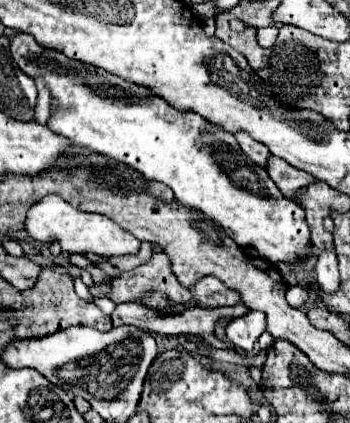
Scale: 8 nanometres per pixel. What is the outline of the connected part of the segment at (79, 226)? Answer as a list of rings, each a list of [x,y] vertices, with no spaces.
[[[46,195],[46,199],[38,201],[26,217],[26,231],[36,241],[58,241],[62,251],[66,253],[94,253],[100,257],[118,257],[118,255],[136,255],[140,251],[140,241],[122,231],[112,219],[98,213],[84,213],[74,209],[70,203],[60,197]]]

